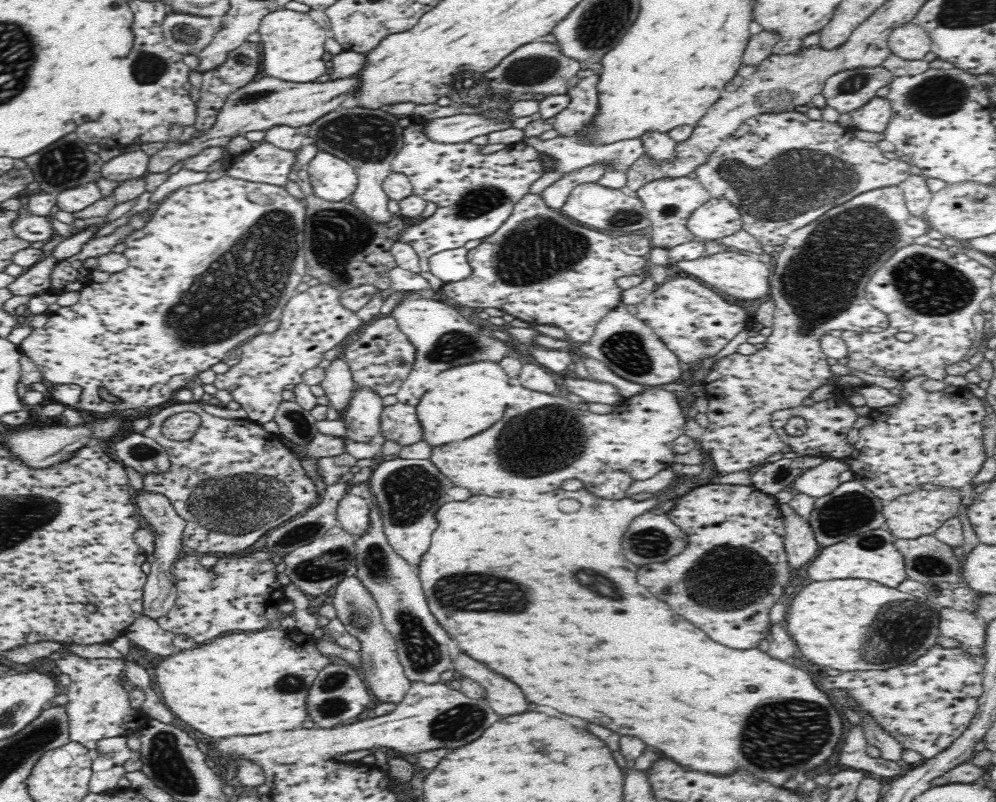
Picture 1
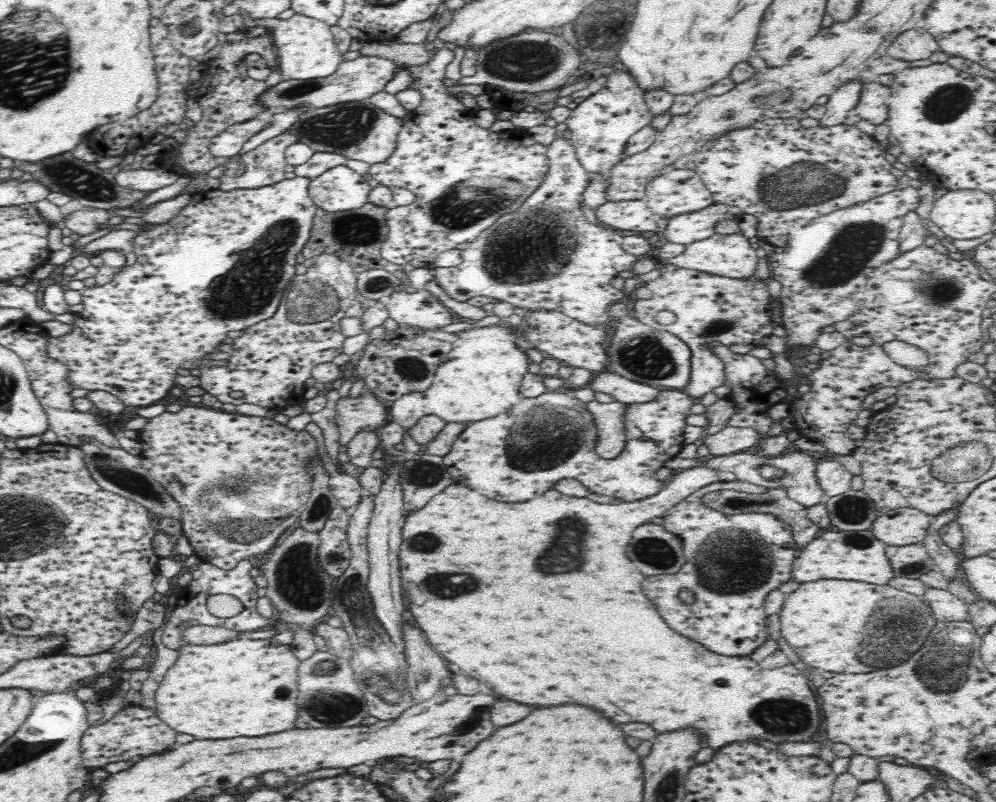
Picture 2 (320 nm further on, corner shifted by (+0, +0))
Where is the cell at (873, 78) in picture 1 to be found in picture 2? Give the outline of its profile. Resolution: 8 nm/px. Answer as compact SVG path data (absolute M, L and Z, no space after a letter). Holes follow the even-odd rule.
M856 80L843 84L830 96L826 105L826 113L819 120L821 127L836 126L853 113L860 98L860 90L864 81Z

